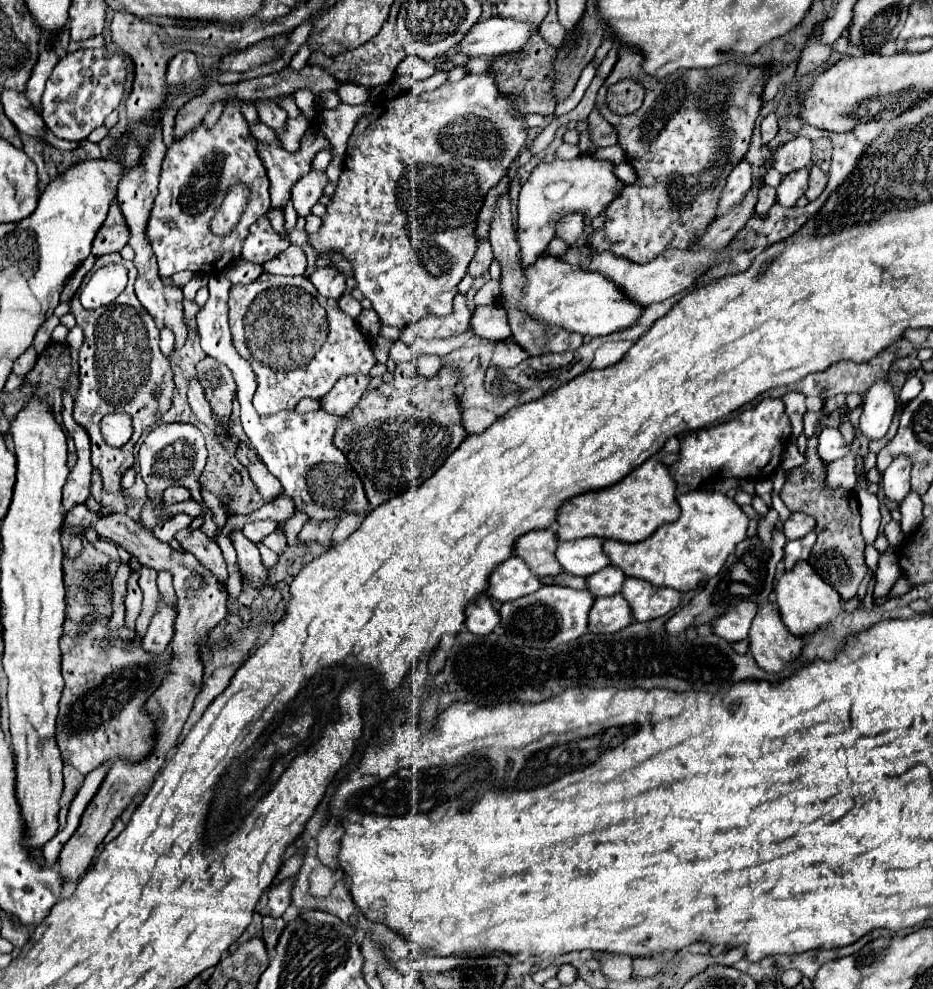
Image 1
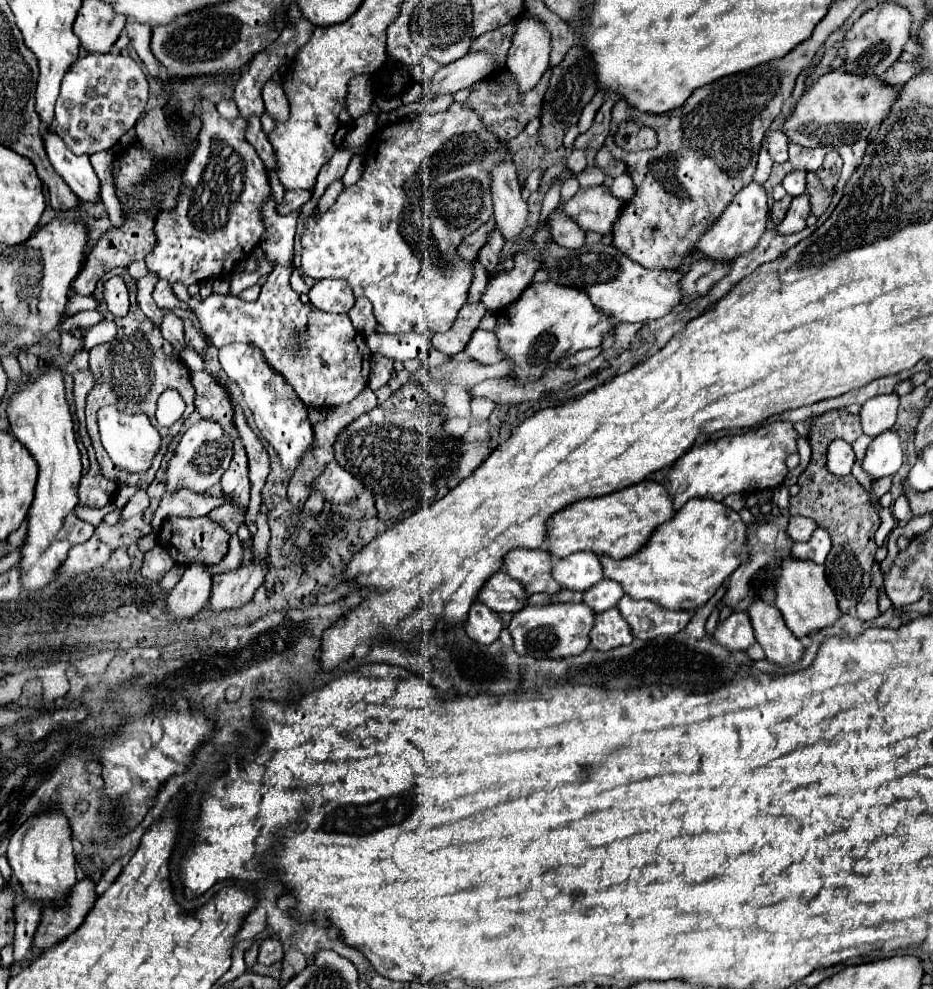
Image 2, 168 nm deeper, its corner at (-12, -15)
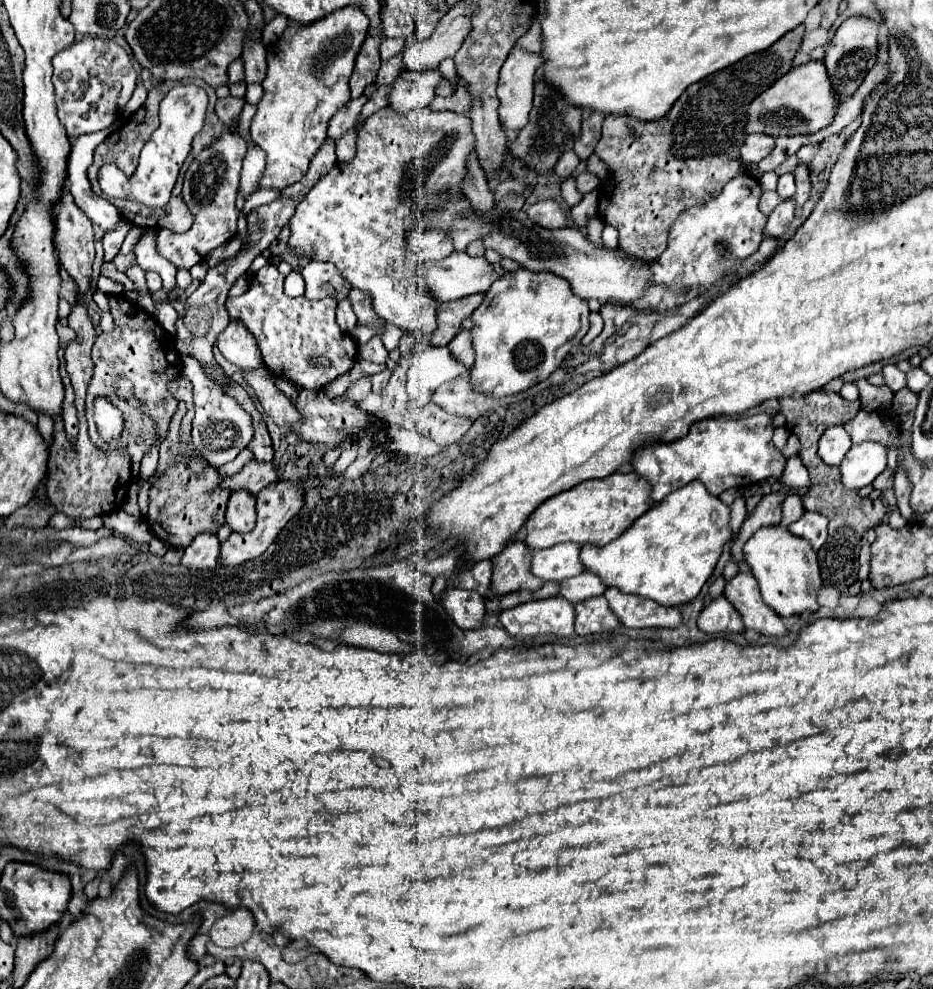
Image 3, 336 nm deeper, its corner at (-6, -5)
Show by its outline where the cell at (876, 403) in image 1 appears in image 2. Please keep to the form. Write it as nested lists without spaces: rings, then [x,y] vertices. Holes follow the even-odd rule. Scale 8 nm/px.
[[[893,429],[879,433],[867,449],[867,455],[863,459],[863,469],[873,479],[881,479],[897,473],[901,465],[903,465],[903,449],[899,441],[899,433]]]

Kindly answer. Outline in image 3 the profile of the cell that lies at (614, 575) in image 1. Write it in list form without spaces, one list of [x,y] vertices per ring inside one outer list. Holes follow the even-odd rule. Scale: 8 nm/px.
[[[587,571],[559,583],[559,595],[571,603],[579,603],[591,597],[603,595],[603,591],[605,591],[605,585],[601,585],[601,579]]]

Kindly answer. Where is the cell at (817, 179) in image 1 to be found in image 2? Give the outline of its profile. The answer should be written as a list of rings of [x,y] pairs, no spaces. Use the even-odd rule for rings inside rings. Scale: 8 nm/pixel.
[[[817,173],[807,175],[807,193],[811,195],[811,213],[815,217],[821,217],[827,211],[829,203],[831,203],[831,193],[825,191]]]

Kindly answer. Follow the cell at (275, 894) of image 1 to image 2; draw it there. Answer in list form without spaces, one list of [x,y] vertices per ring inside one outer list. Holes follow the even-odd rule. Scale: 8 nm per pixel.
[[[269,935],[265,937],[265,941],[259,947],[259,963],[263,965],[271,965],[273,961],[281,961],[283,959],[283,943],[279,937]]]

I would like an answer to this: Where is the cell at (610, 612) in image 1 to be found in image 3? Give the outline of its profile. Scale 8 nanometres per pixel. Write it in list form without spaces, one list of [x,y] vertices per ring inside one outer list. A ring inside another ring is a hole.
[[[603,595],[581,601],[575,605],[575,633],[577,635],[591,635],[591,633],[605,633],[617,629],[621,623],[609,611],[609,605]]]

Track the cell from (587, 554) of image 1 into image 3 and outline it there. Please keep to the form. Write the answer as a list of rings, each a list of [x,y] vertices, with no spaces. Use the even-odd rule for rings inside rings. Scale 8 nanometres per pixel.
[[[557,543],[547,549],[535,549],[531,573],[543,581],[563,581],[583,571],[577,543]]]

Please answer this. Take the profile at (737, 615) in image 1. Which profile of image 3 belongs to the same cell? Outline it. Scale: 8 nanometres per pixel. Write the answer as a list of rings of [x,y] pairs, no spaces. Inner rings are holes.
[[[723,595],[713,599],[701,611],[701,615],[697,619],[697,627],[709,635],[713,635],[713,633],[741,633],[745,629],[741,615],[737,613],[737,609],[733,609],[733,605]]]

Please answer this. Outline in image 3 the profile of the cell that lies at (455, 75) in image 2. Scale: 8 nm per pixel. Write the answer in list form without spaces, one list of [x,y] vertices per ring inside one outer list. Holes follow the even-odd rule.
[[[403,71],[391,85],[389,85],[389,109],[397,113],[409,113],[411,109],[427,107],[435,97],[435,85],[441,81],[441,73],[425,71],[413,73]]]

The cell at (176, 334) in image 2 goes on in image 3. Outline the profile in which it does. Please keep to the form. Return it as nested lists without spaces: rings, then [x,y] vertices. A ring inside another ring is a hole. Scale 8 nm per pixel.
[[[131,265],[125,269],[125,275],[141,289],[141,291],[147,291],[147,283],[145,283],[145,271],[139,267],[139,265]]]

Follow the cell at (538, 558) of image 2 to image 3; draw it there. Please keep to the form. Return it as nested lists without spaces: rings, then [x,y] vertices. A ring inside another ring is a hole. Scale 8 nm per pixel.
[[[511,541],[503,547],[501,553],[497,553],[491,559],[493,565],[493,581],[491,581],[491,595],[505,595],[505,593],[513,593],[513,591],[521,591],[521,589],[529,589],[535,591],[543,585],[543,579],[535,577],[529,567],[531,567],[531,551],[523,541]]]

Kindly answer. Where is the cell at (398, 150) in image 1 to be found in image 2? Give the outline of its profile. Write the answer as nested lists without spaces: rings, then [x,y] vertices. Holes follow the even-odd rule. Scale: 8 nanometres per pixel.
[[[451,103],[451,107],[443,113],[435,113],[435,115],[421,113],[411,119],[401,119],[401,121],[395,121],[391,125],[377,129],[365,149],[365,171],[363,171],[361,179],[351,189],[343,189],[343,193],[337,197],[337,201],[331,205],[331,209],[327,213],[319,215],[317,219],[311,213],[307,219],[307,233],[301,237],[301,245],[303,245],[301,267],[303,267],[305,275],[309,275],[317,281],[325,279],[325,277],[345,279],[351,285],[355,297],[367,297],[373,303],[373,315],[385,333],[415,331],[427,339],[431,339],[435,333],[447,331],[451,327],[451,323],[455,321],[455,315],[459,313],[459,309],[467,303],[467,293],[469,293],[471,279],[473,279],[473,263],[459,259],[457,247],[467,235],[471,235],[471,231],[479,229],[489,217],[493,217],[491,171],[495,169],[495,165],[499,165],[499,161],[503,161],[503,157],[507,153],[509,153],[507,143],[503,143],[497,135],[491,135],[491,131],[487,131],[487,127],[481,127],[481,119],[475,115],[475,111],[471,111],[471,107],[463,107],[463,103]]]

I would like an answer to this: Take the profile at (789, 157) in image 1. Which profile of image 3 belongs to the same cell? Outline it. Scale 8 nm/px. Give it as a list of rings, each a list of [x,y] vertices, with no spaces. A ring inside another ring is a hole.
[[[791,173],[779,177],[777,193],[779,193],[781,199],[793,199],[793,193],[795,193],[795,181],[793,181],[793,175],[791,175]]]

